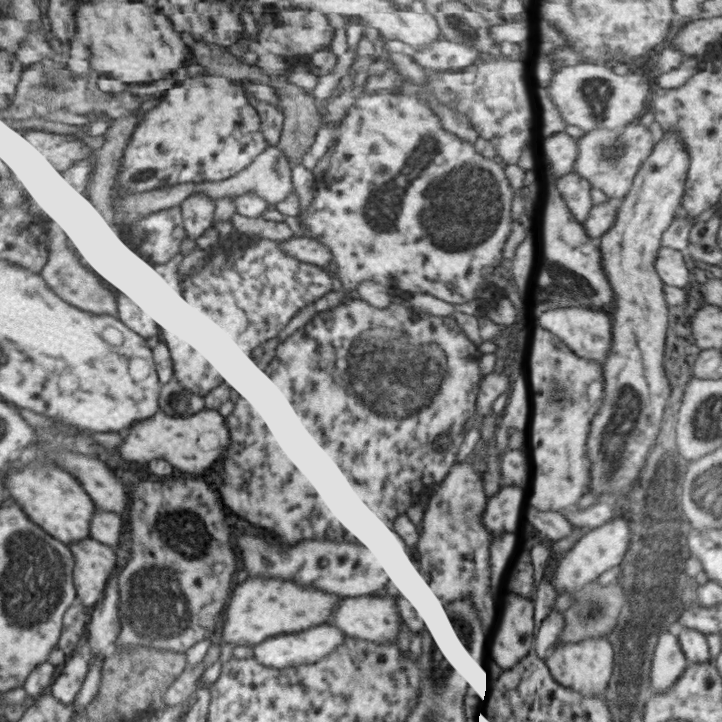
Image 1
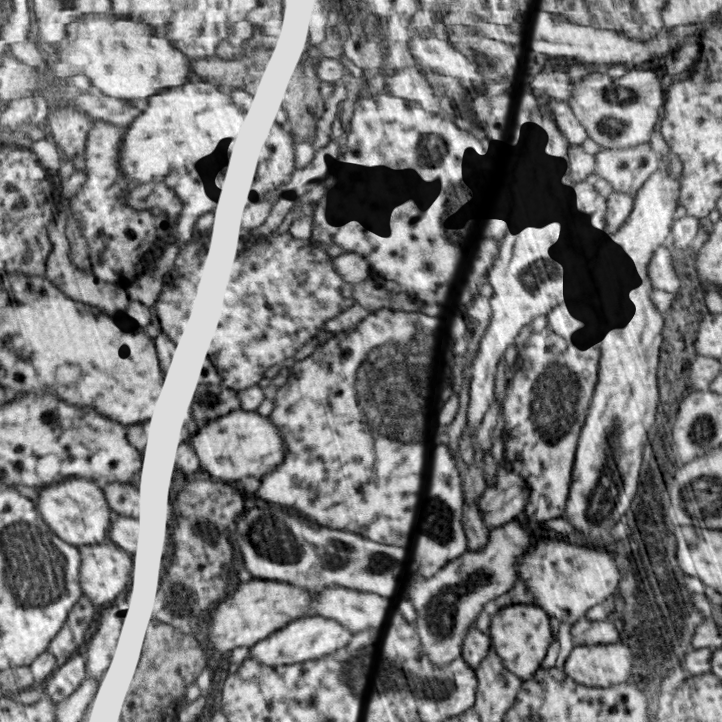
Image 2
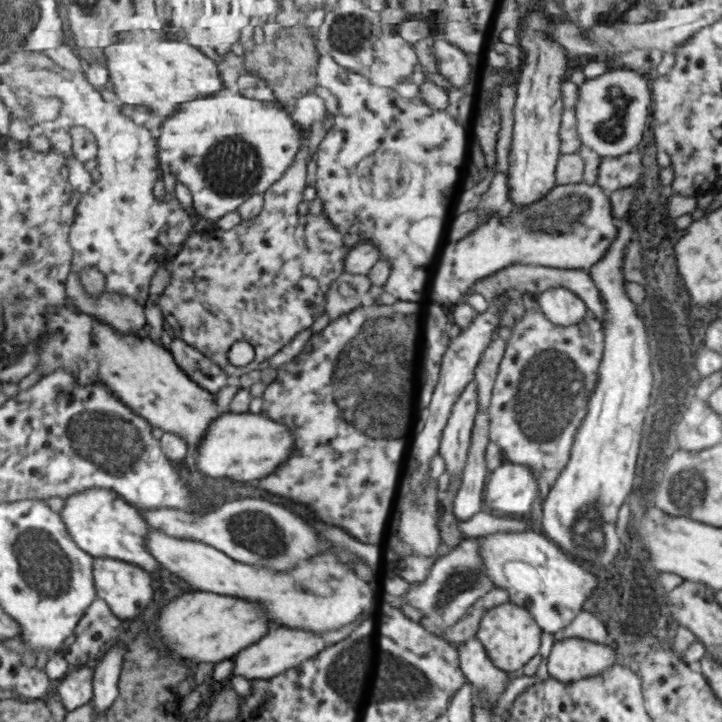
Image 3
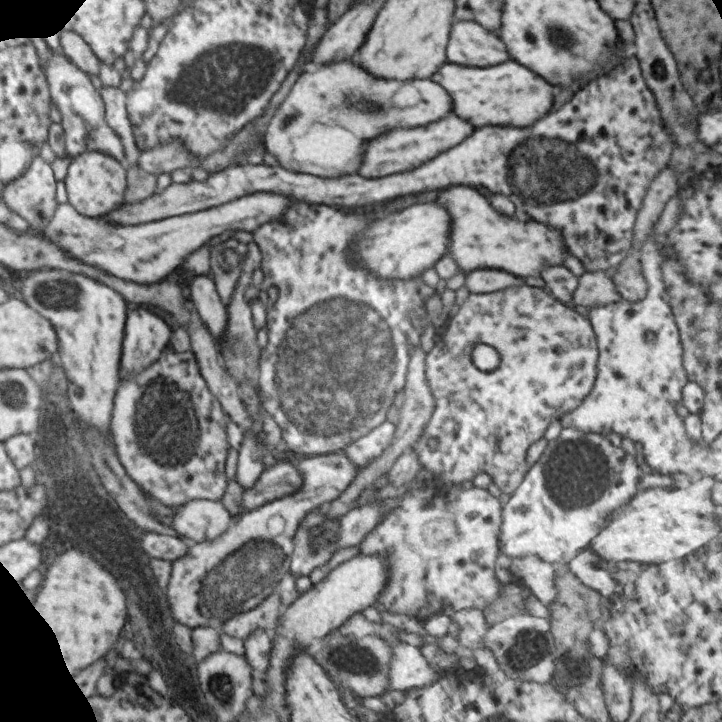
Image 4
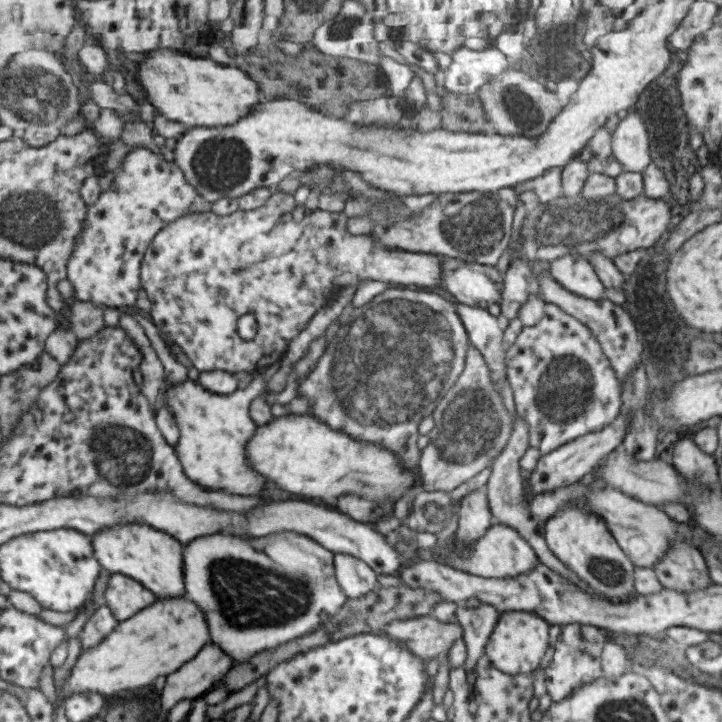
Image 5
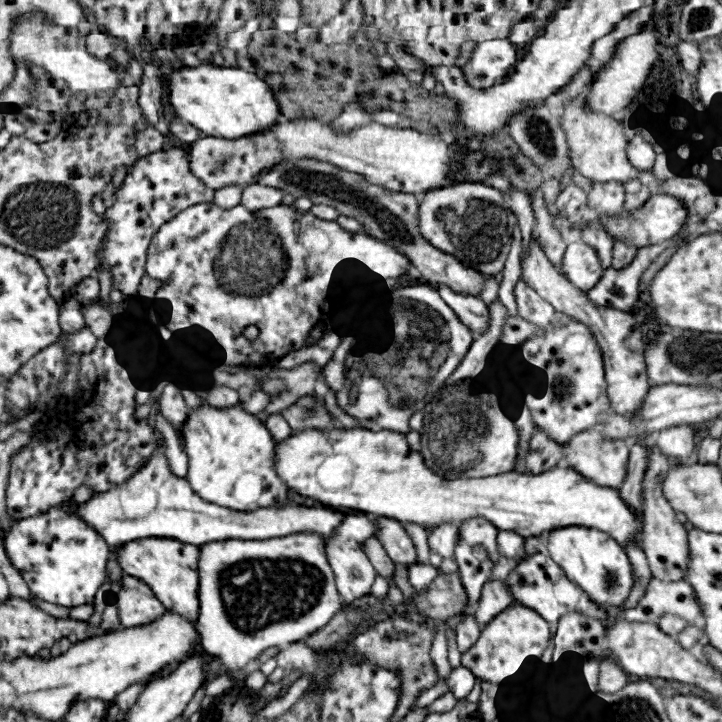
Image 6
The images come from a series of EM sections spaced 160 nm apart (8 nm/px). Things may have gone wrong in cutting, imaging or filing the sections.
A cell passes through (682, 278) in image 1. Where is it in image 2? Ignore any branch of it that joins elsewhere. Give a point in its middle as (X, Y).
(663, 276)

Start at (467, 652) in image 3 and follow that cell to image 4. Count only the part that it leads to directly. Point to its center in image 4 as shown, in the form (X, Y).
(83, 109)

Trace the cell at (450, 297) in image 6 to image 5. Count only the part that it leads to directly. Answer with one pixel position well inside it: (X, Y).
(485, 332)

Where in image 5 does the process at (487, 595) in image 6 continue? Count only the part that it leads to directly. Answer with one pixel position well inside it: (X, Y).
(477, 624)

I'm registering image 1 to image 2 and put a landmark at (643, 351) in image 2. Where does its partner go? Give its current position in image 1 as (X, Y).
(650, 340)

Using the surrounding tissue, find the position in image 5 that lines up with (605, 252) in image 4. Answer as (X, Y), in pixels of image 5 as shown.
(94, 349)

